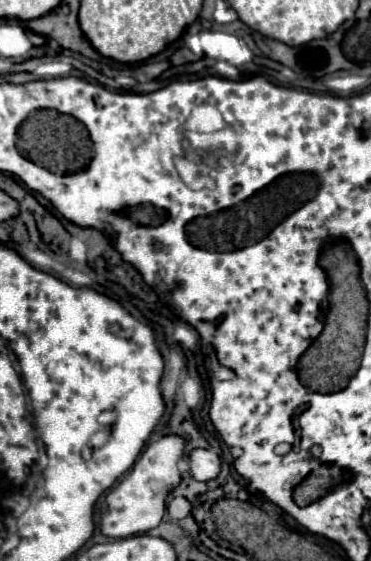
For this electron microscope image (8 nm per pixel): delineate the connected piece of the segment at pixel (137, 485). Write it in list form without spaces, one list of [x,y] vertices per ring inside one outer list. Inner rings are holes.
[[[166,436],[158,442],[152,442],[136,460],[128,476],[124,476],[118,484],[114,484],[104,498],[108,512],[104,514],[104,506],[100,512],[100,530],[110,538],[128,538],[150,528],[156,528],[166,512],[166,496],[168,492],[180,484],[180,462],[184,456],[184,440],[180,436]]]

